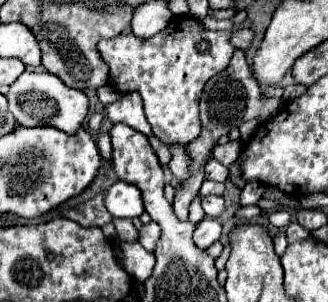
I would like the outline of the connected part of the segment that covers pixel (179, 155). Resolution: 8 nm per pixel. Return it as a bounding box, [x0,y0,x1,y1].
[169,146,189,180]

